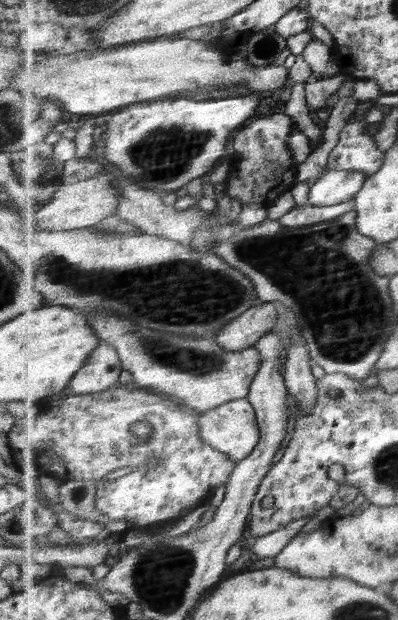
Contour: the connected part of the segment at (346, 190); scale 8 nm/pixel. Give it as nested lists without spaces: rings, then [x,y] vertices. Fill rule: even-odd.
[[[331,170],[311,183],[309,201],[312,206],[332,206],[355,200],[368,175],[355,170]]]

